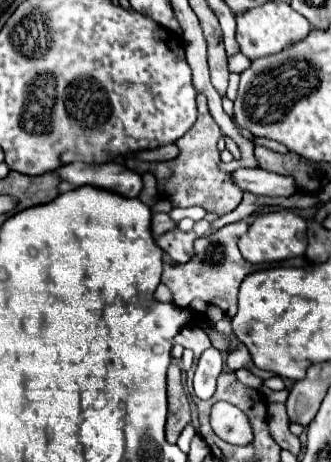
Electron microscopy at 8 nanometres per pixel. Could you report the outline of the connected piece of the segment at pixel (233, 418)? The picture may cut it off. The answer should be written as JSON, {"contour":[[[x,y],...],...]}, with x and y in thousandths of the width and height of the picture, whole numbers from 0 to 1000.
{"contour":[[[659,868],[644,877],[637,894],[644,894],[637,898],[644,933],[668,950],[680,950],[686,959],[734,963],[734,959],[752,959],[764,950],[746,898],[728,885],[716,885],[710,877]]]}

